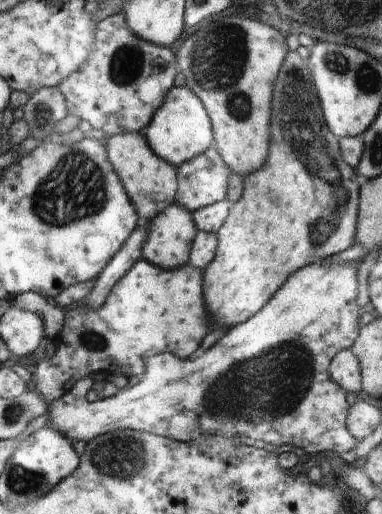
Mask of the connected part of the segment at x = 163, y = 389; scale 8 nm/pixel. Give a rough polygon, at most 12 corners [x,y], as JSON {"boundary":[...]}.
{"boundary":[[356,262],[297,270],[201,358],[48,403],[72,443],[119,429],[357,441],[331,380],[363,310]]}

